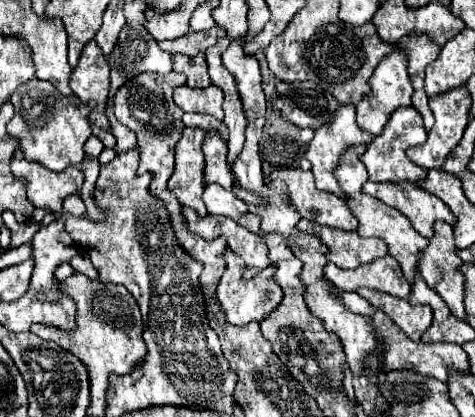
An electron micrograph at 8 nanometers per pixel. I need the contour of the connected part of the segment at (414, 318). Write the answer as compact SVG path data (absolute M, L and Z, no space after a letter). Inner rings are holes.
M361 288L357 290L373 308L385 312L399 328L403 328L411 340L419 342L421 334L429 328L433 320L433 312L429 306L413 306L409 300L401 300L395 296L389 296L385 292Z

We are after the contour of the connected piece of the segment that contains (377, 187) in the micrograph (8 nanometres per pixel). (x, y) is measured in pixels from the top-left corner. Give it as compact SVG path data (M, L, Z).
M367 180L363 184L363 192L399 210L403 216L409 218L413 228L425 238L433 236L433 222L437 220L443 220L447 224L455 222L451 210L441 200L437 200L437 196L425 192L417 184L409 184L409 182L389 184L389 182Z

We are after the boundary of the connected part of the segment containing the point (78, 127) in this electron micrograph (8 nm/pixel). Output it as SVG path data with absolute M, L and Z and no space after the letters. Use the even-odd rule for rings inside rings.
M33 78L27 84L21 84L9 102L15 108L15 114L7 124L7 132L21 140L21 152L29 162L39 162L53 172L61 172L83 160L83 146L91 136L91 124L87 120L85 104L77 100L77 96L63 96L51 82Z

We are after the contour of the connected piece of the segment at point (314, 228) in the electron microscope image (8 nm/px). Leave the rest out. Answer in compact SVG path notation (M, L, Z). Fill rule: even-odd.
M299 220L297 228L305 234L315 234L329 248L327 260L339 268L357 268L387 254L387 244L381 238L361 238L357 232L345 232L329 226L319 226Z

